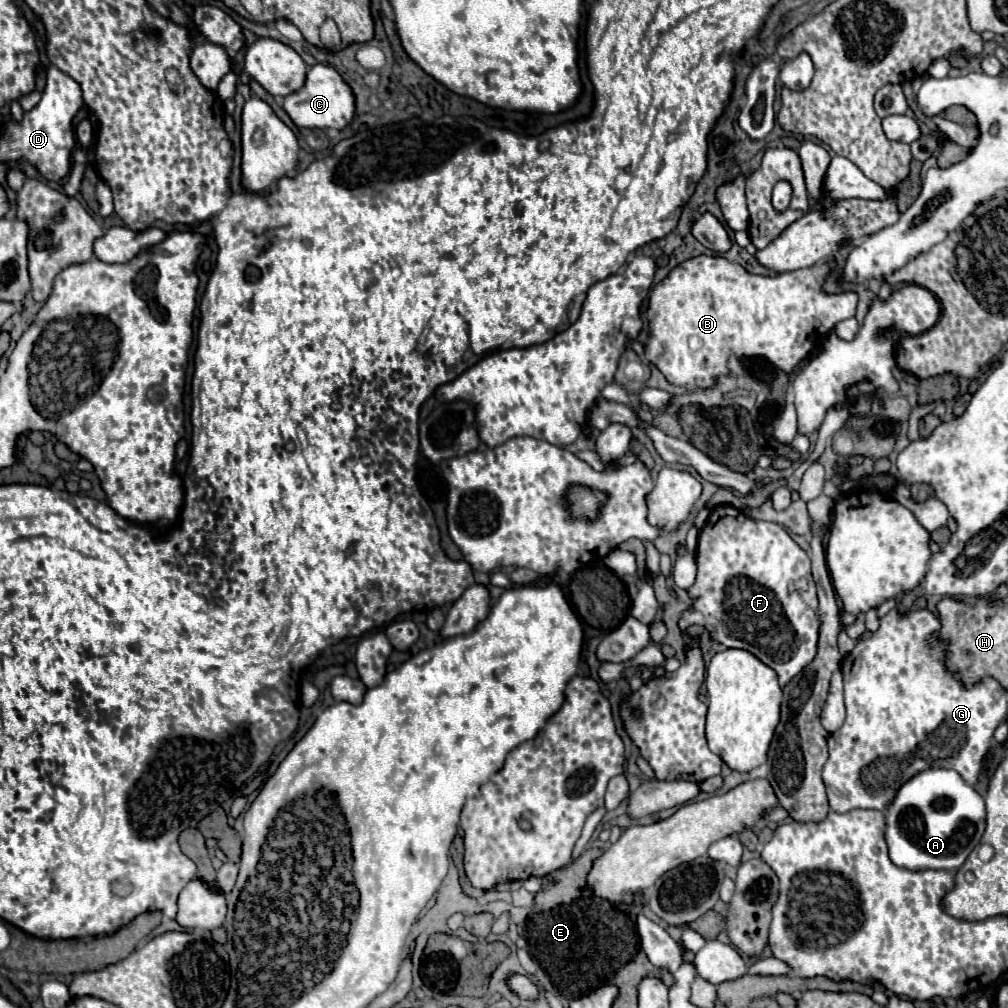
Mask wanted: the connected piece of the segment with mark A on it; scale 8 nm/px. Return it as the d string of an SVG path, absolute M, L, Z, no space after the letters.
M927 769L909 779L887 809L887 845L895 865L957 871L985 833L985 801L953 769Z

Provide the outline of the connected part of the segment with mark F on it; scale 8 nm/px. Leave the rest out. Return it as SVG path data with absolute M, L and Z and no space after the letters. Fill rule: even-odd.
M719 505L713 509L713 513L709 515L705 527L701 529L699 535L699 543L697 543L697 581L693 587L689 587L689 595L693 599L693 609L685 611L681 617L681 629L687 629L689 625L703 625L711 631L711 637L717 639L719 643L723 643L725 647L737 647L737 649L745 649L749 653L753 653L755 657L759 657L765 665L769 665L771 669L777 671L779 675L779 685L785 687L785 683L789 683L805 665L809 665L817 653L817 631L819 631L819 619L817 619L817 593L815 593L815 583L811 577L811 559L809 555L785 533L785 529L781 529L781 525L777 523L769 523L769 521L755 521L743 515L743 511L731 507L731 505Z

